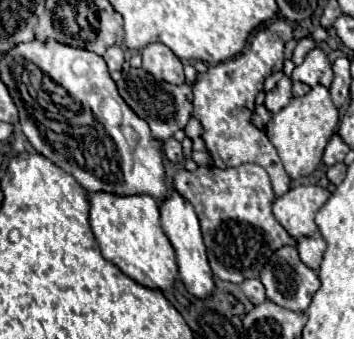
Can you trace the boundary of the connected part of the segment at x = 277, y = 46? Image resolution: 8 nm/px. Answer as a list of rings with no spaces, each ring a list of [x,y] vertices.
[[[277,20],[265,30],[257,32],[251,40],[251,46],[247,52],[237,54],[235,58],[221,62],[217,66],[207,68],[207,72],[197,74],[197,80],[193,84],[193,116],[203,124],[203,140],[211,156],[219,156],[227,166],[241,166],[245,162],[259,164],[267,170],[271,178],[273,192],[277,196],[285,194],[289,190],[289,176],[277,156],[277,150],[269,142],[267,134],[251,124],[251,114],[255,108],[255,96],[263,88],[263,80],[283,68],[283,48],[293,38],[293,30],[287,22]]]

